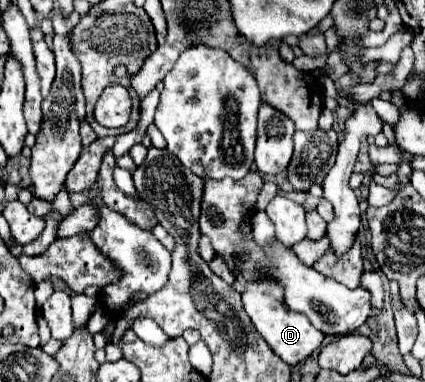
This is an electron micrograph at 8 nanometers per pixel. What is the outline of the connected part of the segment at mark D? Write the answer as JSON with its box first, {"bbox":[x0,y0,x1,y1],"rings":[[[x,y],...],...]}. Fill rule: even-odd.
{"bbox":[243,282,325,366],"rings":[[[247,282],[247,290],[243,292],[243,306],[245,312],[249,312],[249,318],[255,324],[257,332],[265,338],[265,342],[273,348],[273,352],[289,366],[297,365],[307,356],[311,356],[313,350],[317,350],[325,338],[325,334],[321,334],[315,326],[311,326],[305,314],[291,312],[285,306],[281,286],[277,286],[277,282]]]}

